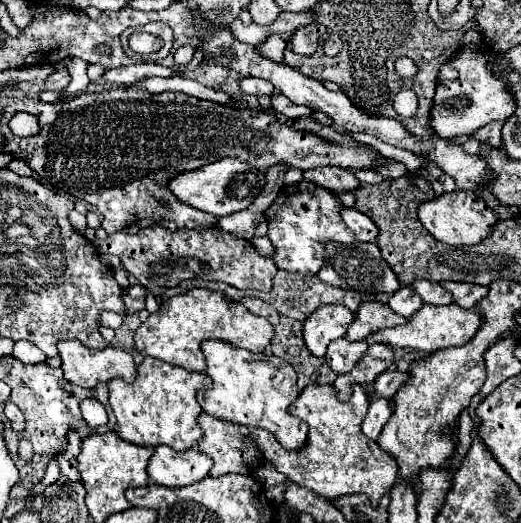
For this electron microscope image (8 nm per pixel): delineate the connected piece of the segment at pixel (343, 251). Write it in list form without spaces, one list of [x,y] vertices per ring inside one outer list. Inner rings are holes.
[[[354,240],[352,244],[328,242],[324,248],[324,266],[318,272],[318,278],[326,284],[338,288],[350,288],[358,292],[396,292],[400,288],[396,274],[390,270],[386,260],[380,256],[380,248],[374,242]]]

